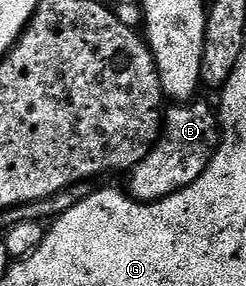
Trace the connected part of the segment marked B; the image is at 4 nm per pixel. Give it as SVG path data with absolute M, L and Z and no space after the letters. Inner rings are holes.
M206 103L174 105L165 112L164 126L158 141L133 171L129 172L128 194L137 203L155 203L196 181L208 169L210 158L218 150L220 119Z

